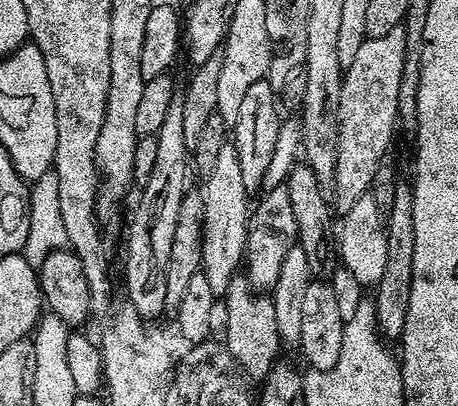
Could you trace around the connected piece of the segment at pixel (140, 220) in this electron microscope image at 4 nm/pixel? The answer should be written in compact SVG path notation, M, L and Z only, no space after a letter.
M176 98L166 113L166 120L162 122L159 132L155 135L158 142L158 155L154 161L154 170L150 170L150 178L139 189L140 201L132 212L132 221L127 221L128 253L124 256L124 286L128 290L127 300L130 307L141 316L165 315L166 312L166 258L170 258L170 242L174 242L174 226L178 206L182 202L186 191L184 183L188 180L188 152L190 145L186 142L186 130L182 128L183 99Z

